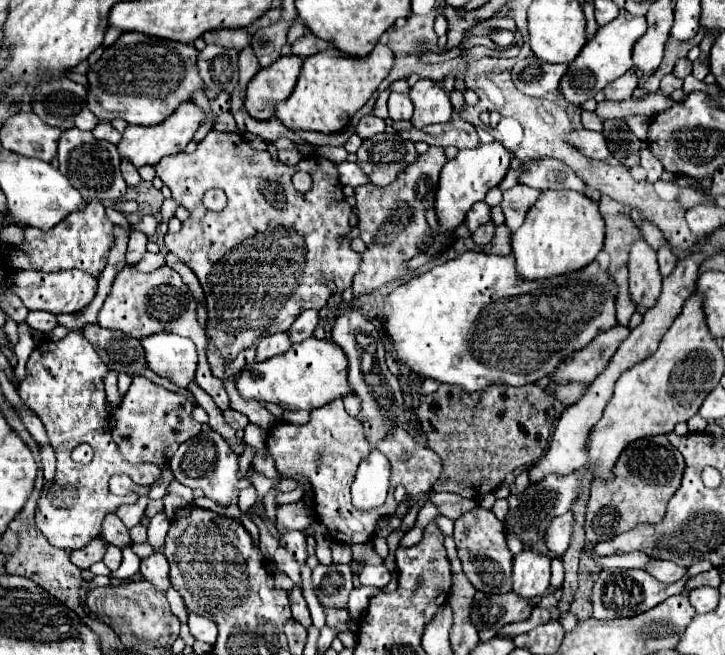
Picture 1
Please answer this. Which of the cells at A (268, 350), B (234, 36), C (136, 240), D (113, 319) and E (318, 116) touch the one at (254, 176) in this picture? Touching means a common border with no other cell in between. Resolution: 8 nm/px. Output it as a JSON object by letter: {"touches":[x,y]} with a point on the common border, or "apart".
{"A":{"touches":[269,334]},"B":"apart","C":"apart","D":{"touches":[206,340]},"E":"apart"}

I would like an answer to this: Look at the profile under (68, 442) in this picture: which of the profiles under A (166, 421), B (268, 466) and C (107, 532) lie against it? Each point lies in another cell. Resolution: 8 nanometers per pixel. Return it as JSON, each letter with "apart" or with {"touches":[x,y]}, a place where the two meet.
{"A":{"touches":[119,450]},"B":"apart","C":{"touches":[102,520]}}

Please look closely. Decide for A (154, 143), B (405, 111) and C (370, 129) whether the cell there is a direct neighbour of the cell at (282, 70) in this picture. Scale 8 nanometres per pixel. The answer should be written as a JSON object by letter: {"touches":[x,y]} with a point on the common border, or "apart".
{"A":"apart","B":"apart","C":"apart"}

